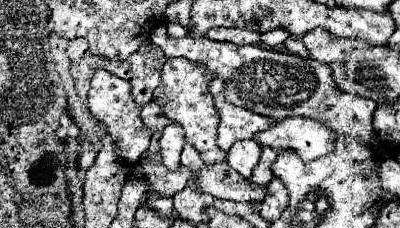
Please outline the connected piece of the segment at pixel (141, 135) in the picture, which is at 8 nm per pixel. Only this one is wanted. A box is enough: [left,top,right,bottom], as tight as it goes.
[89,69,151,163]

